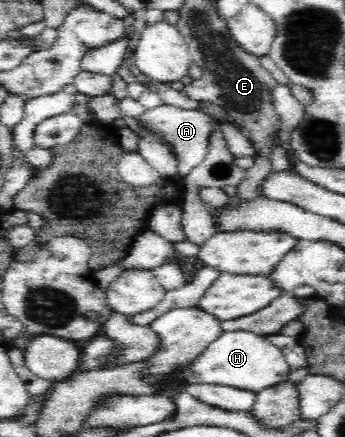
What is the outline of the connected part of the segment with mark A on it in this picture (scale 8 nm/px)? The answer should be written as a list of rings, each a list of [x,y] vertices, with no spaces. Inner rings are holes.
[[[167,104],[149,109],[134,117],[147,131],[160,136],[172,148],[171,151],[176,154],[178,160],[181,178],[205,158],[209,135],[213,129],[217,129],[215,120],[209,114],[198,110],[177,108],[177,106],[167,106]]]

